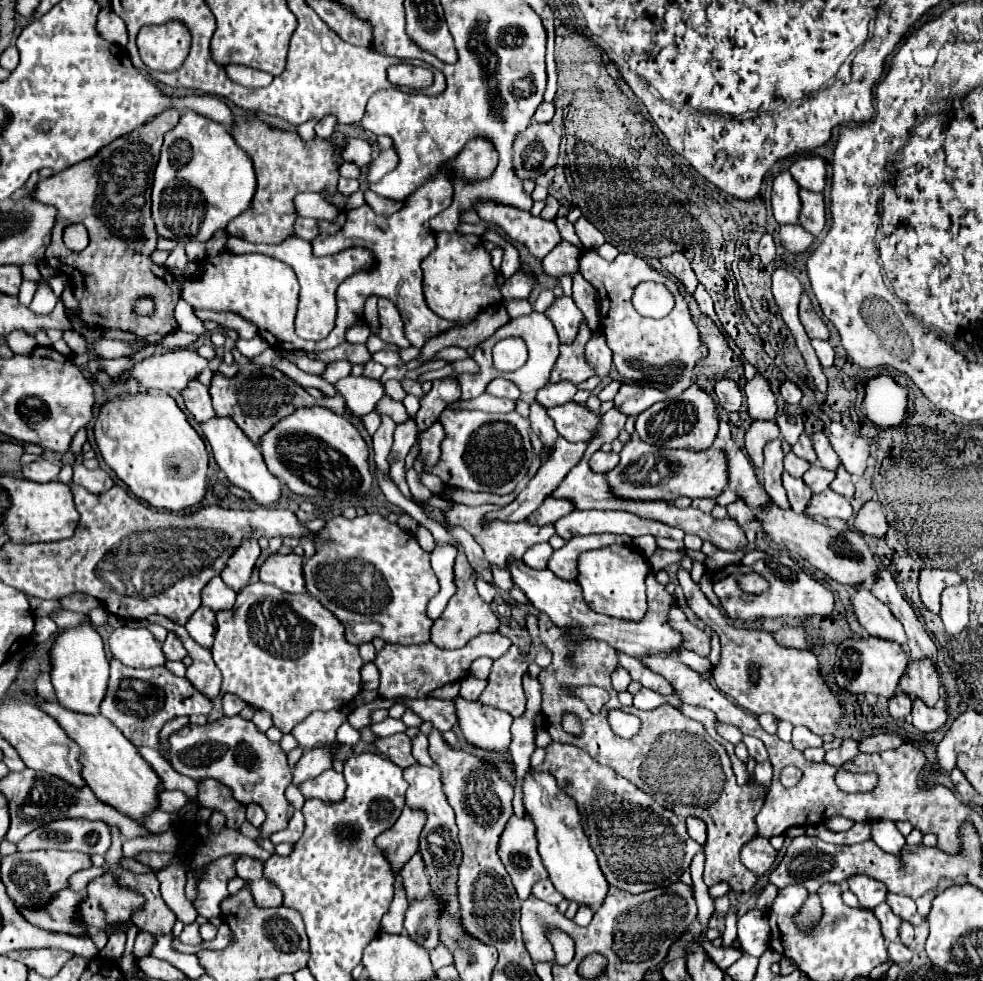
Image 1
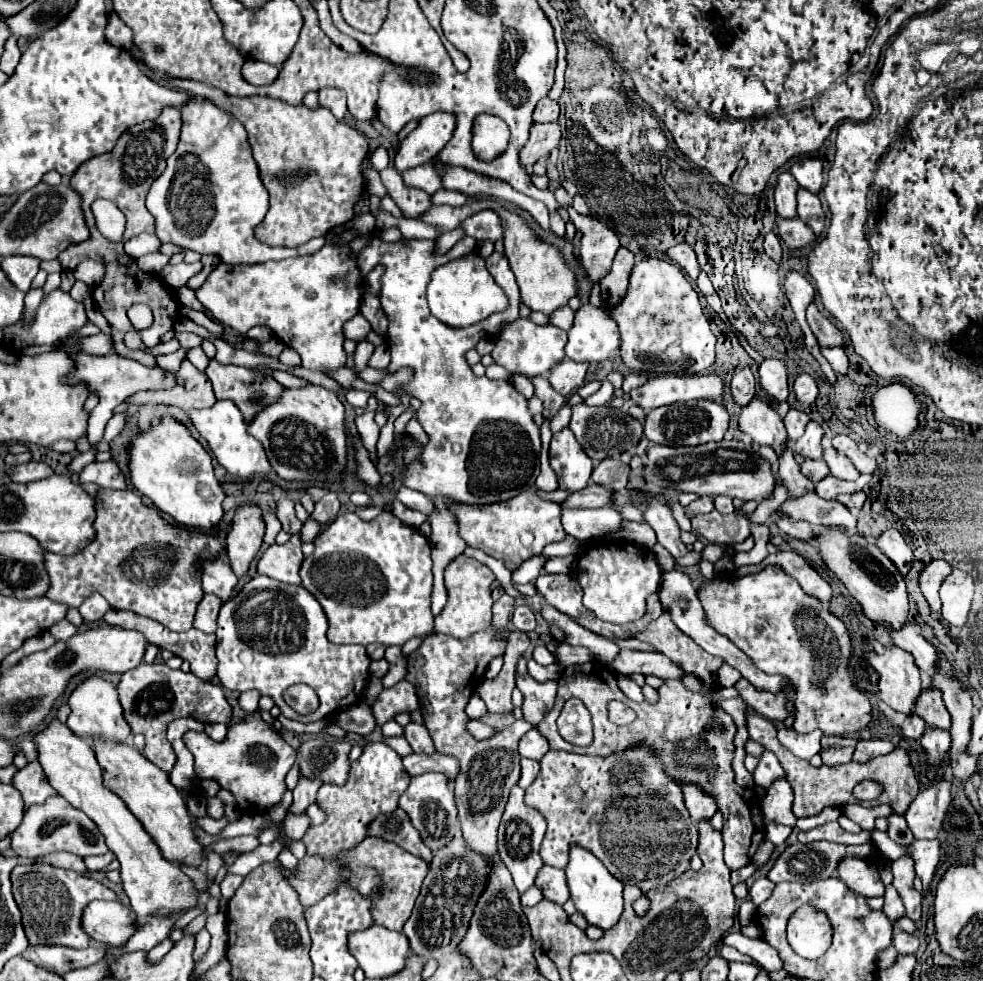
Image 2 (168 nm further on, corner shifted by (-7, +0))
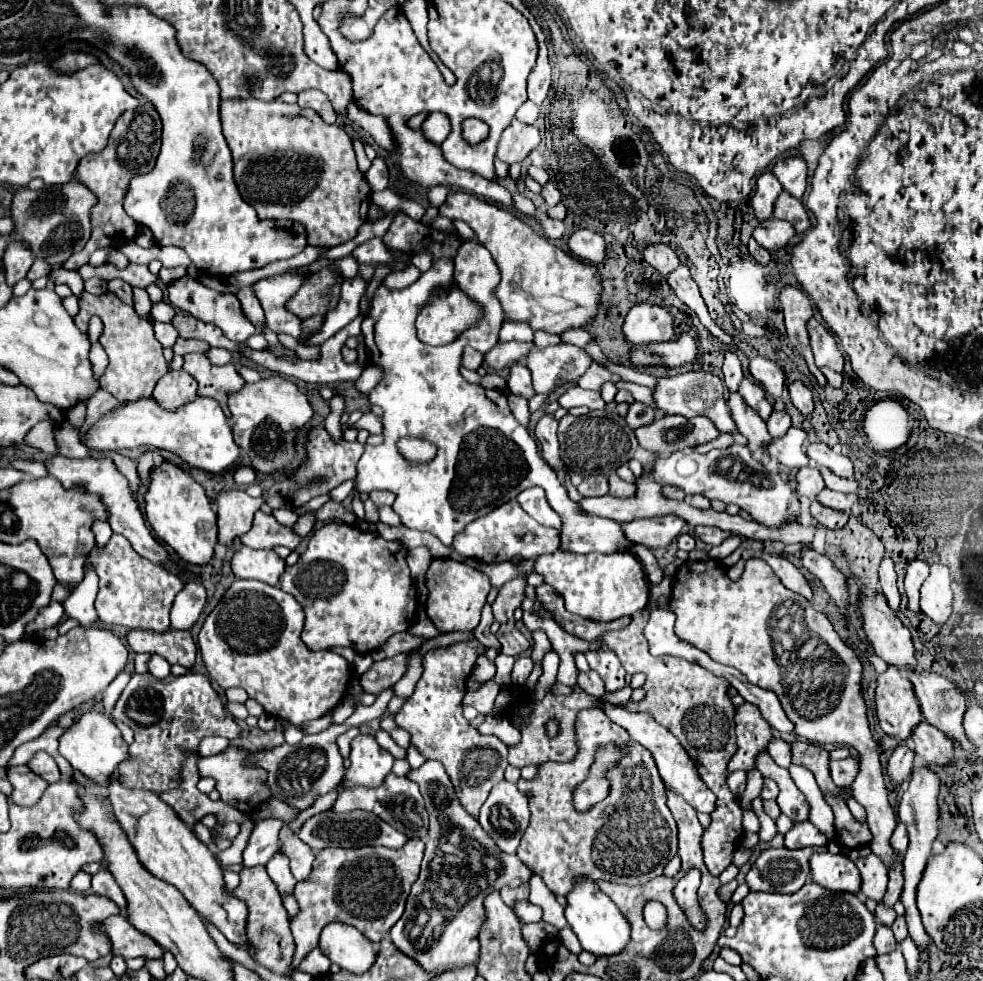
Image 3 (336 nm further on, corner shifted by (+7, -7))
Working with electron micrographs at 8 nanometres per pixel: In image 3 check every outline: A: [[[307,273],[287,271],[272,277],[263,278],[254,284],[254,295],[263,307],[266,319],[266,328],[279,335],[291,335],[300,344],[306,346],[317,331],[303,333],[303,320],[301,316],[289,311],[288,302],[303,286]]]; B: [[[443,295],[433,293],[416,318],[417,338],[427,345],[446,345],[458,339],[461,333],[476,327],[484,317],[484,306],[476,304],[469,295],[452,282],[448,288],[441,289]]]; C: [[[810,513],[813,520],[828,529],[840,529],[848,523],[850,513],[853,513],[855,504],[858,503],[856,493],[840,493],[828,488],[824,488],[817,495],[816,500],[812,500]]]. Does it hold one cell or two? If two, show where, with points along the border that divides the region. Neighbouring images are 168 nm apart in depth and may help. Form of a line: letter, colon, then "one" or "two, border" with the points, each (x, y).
A: one
B: one
C: two, border (815, 500), (826, 506), (849, 513)

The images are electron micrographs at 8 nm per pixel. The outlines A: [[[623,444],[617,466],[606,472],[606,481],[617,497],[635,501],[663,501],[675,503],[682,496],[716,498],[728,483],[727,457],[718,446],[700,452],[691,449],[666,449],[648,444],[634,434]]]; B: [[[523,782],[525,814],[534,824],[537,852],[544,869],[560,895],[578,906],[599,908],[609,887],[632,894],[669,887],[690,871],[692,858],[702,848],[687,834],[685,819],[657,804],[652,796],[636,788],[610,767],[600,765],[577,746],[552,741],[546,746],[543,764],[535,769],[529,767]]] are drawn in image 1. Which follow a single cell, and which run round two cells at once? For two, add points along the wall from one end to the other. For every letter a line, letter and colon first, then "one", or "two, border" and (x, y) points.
A: one
B: two, border (534, 770), (549, 771), (557, 785), (574, 800), (581, 815), (584, 834), (609, 886)

